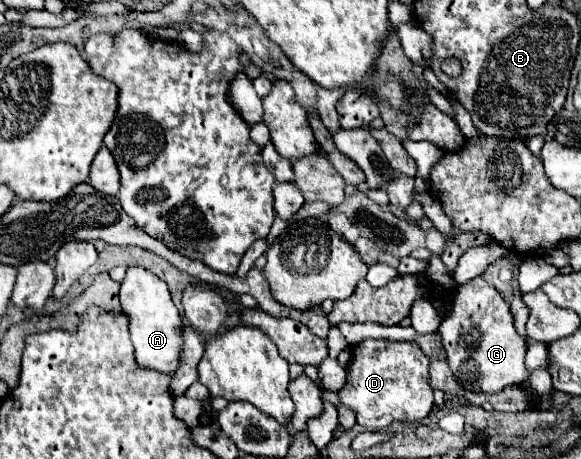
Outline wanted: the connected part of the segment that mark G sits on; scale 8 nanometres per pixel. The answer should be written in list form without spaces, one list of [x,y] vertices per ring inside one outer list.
[[[475,277],[469,283],[457,287],[453,297],[453,311],[449,317],[443,317],[439,333],[443,337],[453,377],[465,391],[501,393],[505,387],[515,385],[523,379],[529,379],[539,395],[549,394],[553,390],[552,379],[547,370],[525,369],[523,359],[527,343],[513,327],[509,305],[483,277]]]

